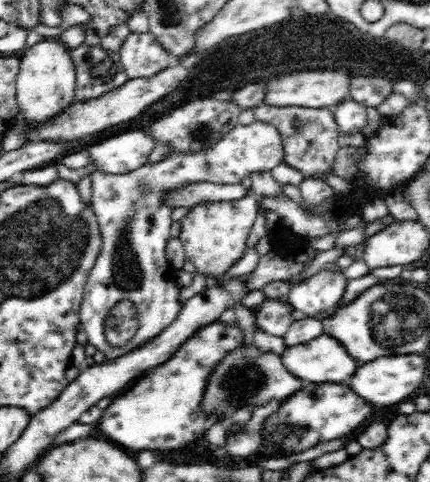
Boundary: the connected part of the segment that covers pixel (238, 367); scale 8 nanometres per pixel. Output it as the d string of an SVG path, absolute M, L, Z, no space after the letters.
M240 343L228 351L212 369L207 378L199 404L200 412L209 423L221 422L226 427L233 424L242 430L254 416L254 410L294 394L304 385L292 376L281 363L281 355L272 350L262 350L254 343Z

